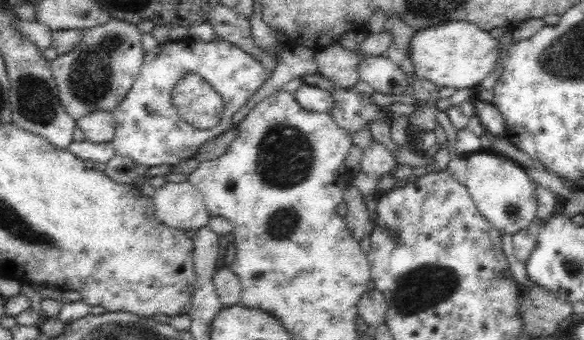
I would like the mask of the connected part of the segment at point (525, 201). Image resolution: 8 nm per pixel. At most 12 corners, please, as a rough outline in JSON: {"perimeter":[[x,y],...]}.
{"perimeter":[[494,151],[464,157],[478,210],[502,234],[537,215],[527,169]]}

